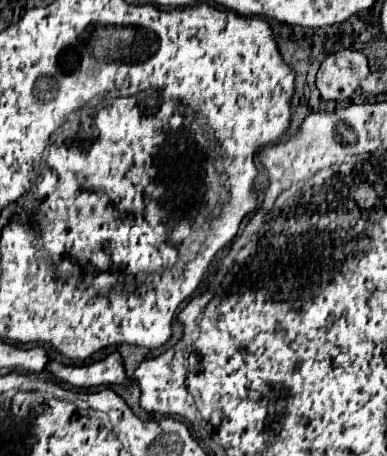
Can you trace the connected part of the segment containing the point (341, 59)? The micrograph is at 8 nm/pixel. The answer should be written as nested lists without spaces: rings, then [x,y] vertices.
[[[339,50],[327,56],[317,72],[317,88],[323,100],[345,102],[359,88],[361,78],[369,74],[365,54],[357,50]]]

